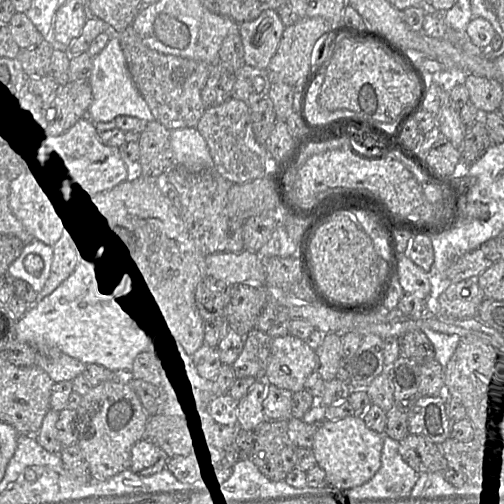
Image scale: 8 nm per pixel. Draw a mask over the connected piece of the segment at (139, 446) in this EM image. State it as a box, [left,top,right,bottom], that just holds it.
[129,440,168,476]

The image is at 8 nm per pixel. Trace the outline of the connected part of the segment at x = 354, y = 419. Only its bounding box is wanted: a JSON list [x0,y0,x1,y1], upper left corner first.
[311,415,384,488]

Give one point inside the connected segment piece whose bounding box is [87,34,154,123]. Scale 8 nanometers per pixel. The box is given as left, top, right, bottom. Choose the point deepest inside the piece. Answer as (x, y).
(114, 93)

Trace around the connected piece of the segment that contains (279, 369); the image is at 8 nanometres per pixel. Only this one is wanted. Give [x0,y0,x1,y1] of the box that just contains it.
[265,334,318,392]

